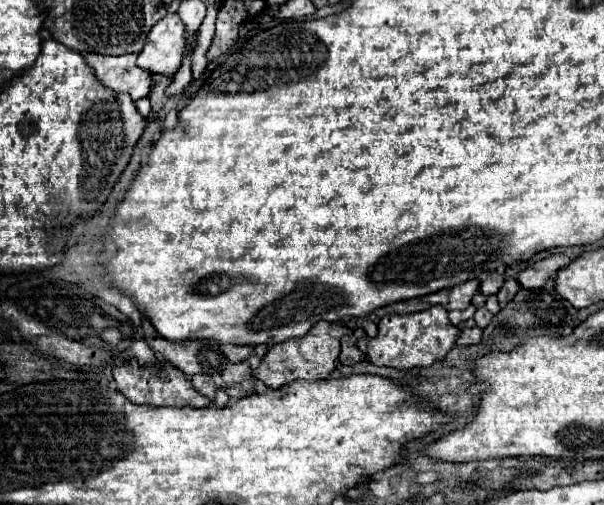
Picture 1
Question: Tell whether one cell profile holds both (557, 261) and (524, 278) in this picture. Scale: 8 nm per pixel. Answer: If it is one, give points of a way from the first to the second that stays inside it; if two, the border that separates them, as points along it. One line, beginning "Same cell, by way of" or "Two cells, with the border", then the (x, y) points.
Same cell, by way of (525, 279)

